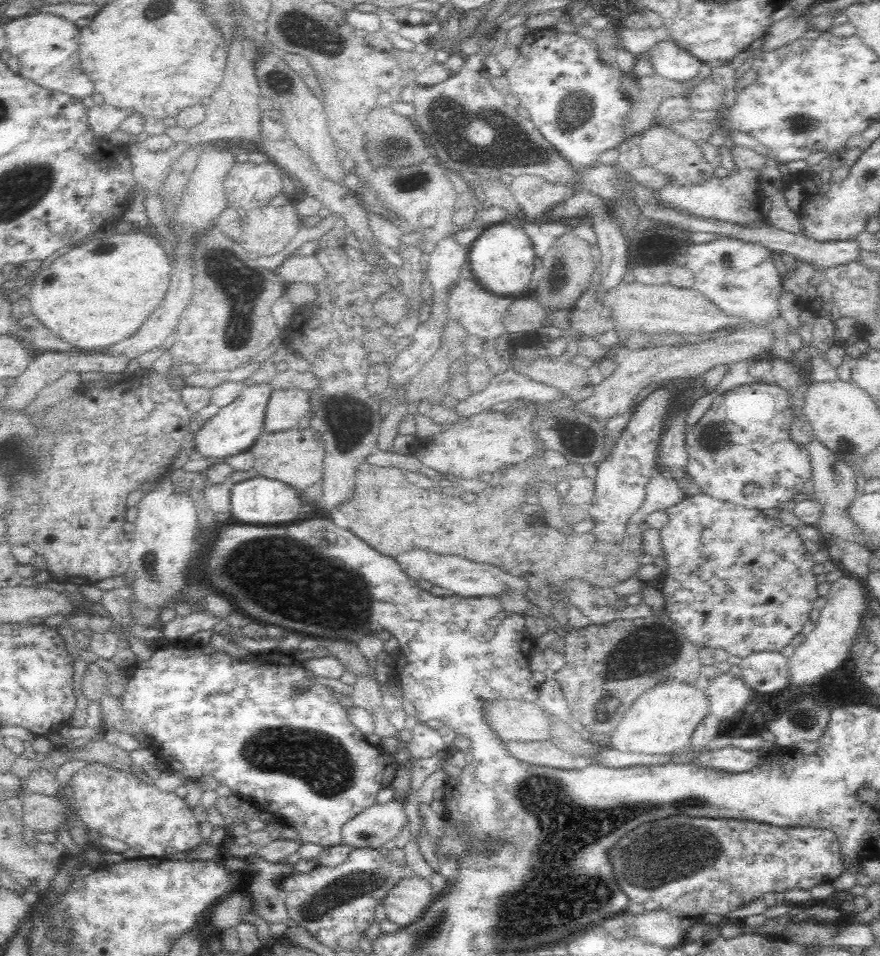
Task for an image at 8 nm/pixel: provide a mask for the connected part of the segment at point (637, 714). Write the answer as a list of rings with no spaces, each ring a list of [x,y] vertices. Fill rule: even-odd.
[[[666,678],[666,682],[652,686],[646,694],[640,694],[640,698],[632,702],[632,708],[626,710],[618,730],[611,734],[608,746],[622,752],[650,755],[684,750],[689,746],[694,728],[708,716],[708,712],[706,692],[696,688],[695,683]]]

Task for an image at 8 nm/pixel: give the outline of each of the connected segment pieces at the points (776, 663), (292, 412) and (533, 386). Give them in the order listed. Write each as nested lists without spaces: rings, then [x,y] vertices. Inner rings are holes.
[[[755,652],[738,662],[743,679],[754,691],[768,694],[788,686],[787,658],[780,652]]]
[[[297,387],[274,389],[267,407],[263,434],[288,430],[298,425],[300,419],[311,411],[311,394]]]
[[[509,368],[504,373],[491,378],[482,393],[473,394],[469,400],[458,403],[456,415],[459,420],[466,420],[478,416],[480,412],[491,411],[490,408],[494,404],[504,404],[508,400],[528,398],[534,402],[548,402],[560,396],[564,394],[559,390],[530,380],[527,376]]]

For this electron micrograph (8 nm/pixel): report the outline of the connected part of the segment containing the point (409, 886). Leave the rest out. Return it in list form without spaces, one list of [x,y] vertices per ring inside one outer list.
[[[408,875],[386,895],[386,917],[400,927],[422,916],[434,900],[428,879]]]

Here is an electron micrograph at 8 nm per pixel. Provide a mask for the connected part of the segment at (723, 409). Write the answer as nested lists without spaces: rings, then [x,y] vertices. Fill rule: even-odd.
[[[773,380],[745,383],[718,394],[704,416],[689,426],[685,435],[685,450],[689,459],[686,470],[692,478],[691,482],[698,486],[700,492],[712,498],[760,511],[777,509],[782,502],[793,500],[811,479],[812,468],[805,446],[791,438],[795,420],[788,392]]]

